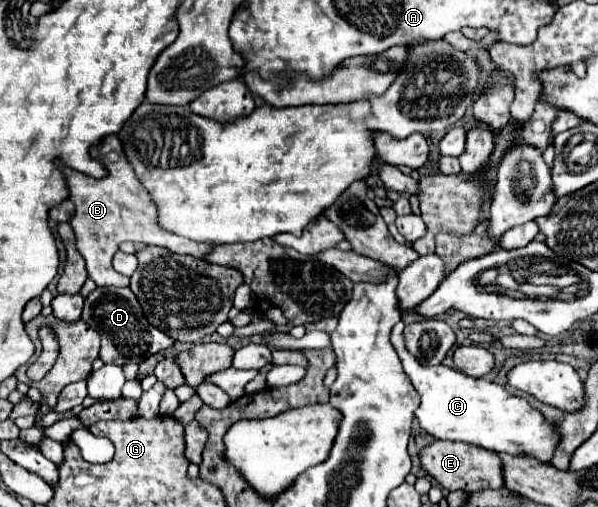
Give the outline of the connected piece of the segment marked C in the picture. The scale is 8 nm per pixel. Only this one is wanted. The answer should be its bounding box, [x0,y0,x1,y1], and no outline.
[391,322,559,462]

